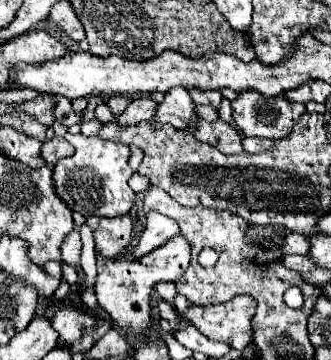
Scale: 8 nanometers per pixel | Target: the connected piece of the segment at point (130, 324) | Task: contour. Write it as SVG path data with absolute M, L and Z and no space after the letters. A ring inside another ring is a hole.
M180 234L170 238L164 246L152 250L150 254L136 258L134 262L128 260L98 260L98 278L96 278L96 298L100 306L108 312L108 316L124 330L124 336L140 336L150 322L150 294L154 284L162 280L178 280L190 264L190 244Z

